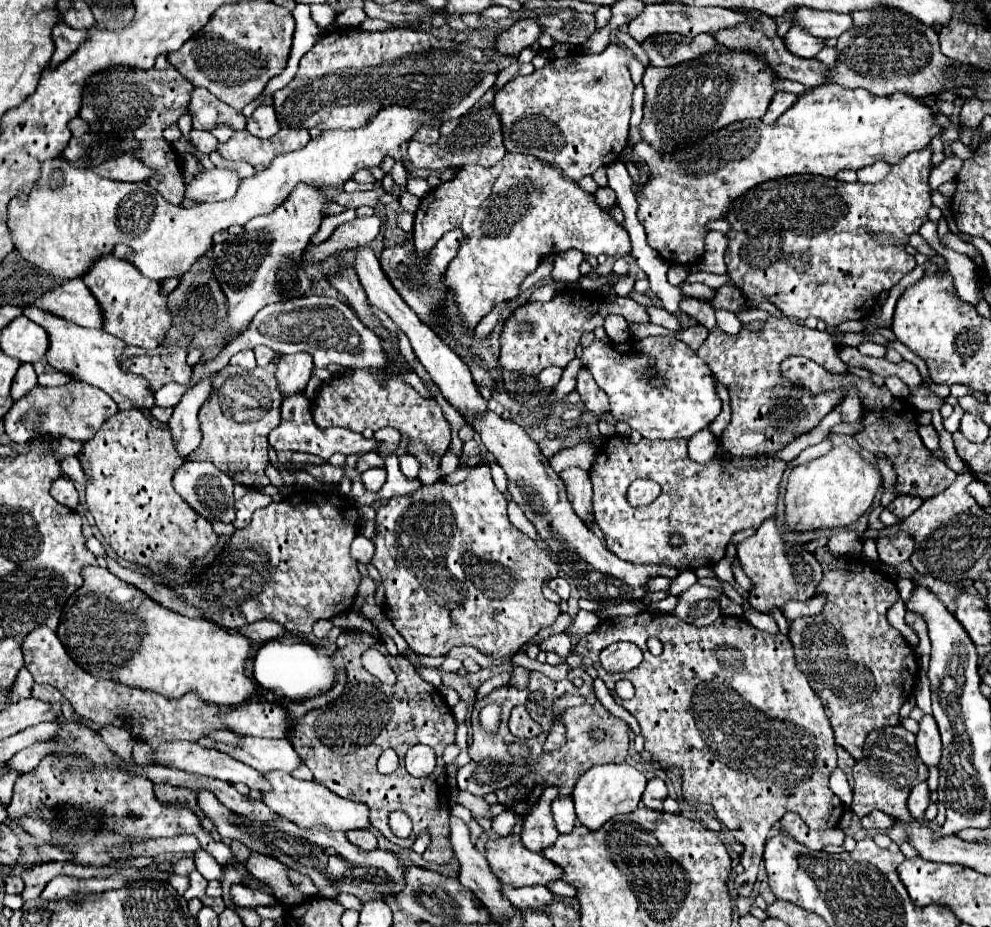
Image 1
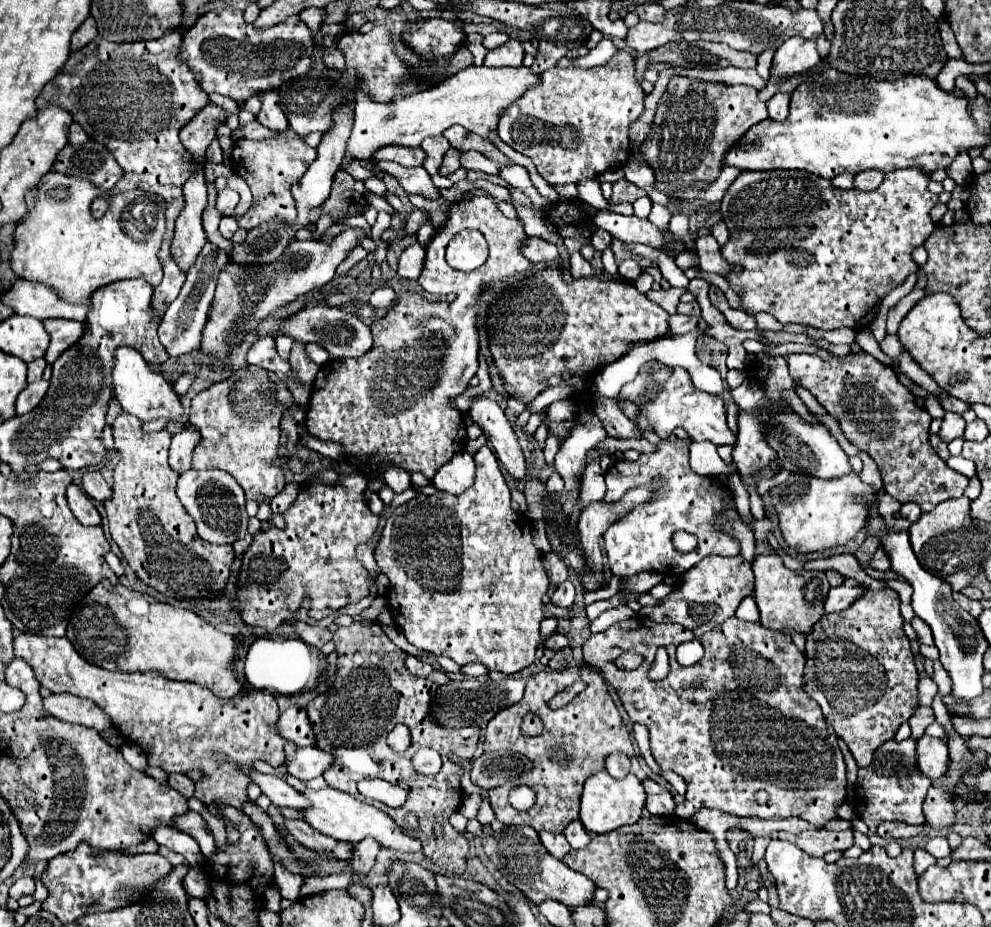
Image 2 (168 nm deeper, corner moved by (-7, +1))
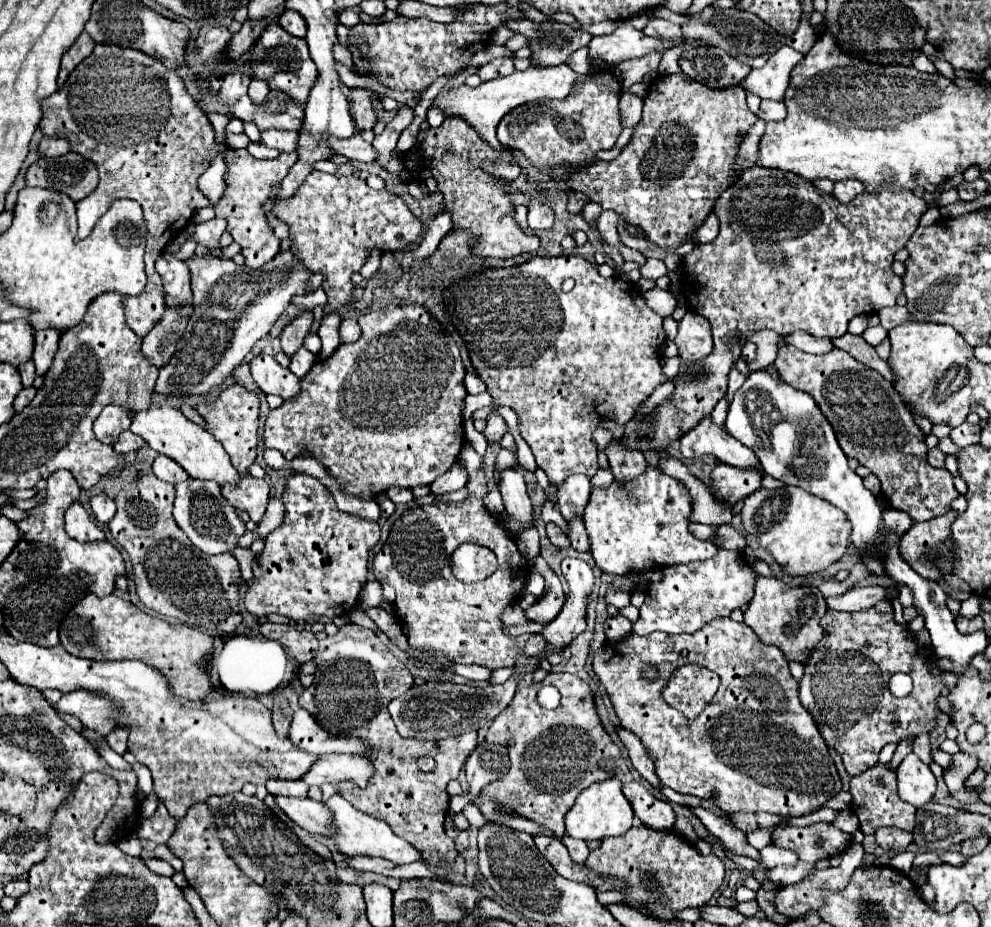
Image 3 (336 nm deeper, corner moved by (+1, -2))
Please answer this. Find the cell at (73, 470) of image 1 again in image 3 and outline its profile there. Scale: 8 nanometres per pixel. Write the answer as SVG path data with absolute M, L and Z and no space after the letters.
M106 494L94 496L94 498L90 500L90 506L92 506L92 510L94 510L96 520L102 522L102 524L108 524L108 522L114 518L114 514L116 514L116 504L114 504L114 500L108 498Z

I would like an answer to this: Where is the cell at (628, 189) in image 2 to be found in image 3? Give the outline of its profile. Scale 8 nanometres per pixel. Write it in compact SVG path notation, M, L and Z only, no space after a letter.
M684 74L656 76L648 86L648 96L644 98L642 120L634 128L632 138L620 156L612 162L596 160L582 170L566 172L564 182L570 190L586 194L590 202L598 202L602 210L614 210L624 216L628 224L642 228L646 238L660 248L680 246L702 226L722 190L736 180L736 176L732 178L732 172L736 168L738 148L756 120L756 114L746 106L746 92L740 86L712 90L696 80L688 80Z

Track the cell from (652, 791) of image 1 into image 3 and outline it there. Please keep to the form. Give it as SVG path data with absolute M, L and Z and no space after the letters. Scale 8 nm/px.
M640 782L624 784L622 792L632 804L634 814L642 820L642 824L654 830L672 830L676 822L676 814L668 802L654 798Z

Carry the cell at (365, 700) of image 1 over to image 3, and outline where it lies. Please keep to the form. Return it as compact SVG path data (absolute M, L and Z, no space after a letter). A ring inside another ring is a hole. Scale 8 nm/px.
M346 624L334 636L320 640L318 654L314 656L316 670L314 682L300 694L300 706L308 710L320 726L330 734L352 734L380 750L370 756L376 774L364 790L352 782L340 784L340 794L358 810L384 820L394 834L408 840L422 854L424 862L438 866L452 866L456 858L454 840L444 834L444 820L448 814L446 784L456 780L464 762L478 744L476 732L444 740L406 740L396 732L388 714L390 700L404 694L414 686L414 678L404 664L380 642L380 638L358 624ZM428 754L436 760L436 770L424 774L418 770L416 760Z

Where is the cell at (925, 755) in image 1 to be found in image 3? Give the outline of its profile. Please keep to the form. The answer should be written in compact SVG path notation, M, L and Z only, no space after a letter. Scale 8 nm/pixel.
M914 752L908 754L898 766L898 796L908 804L920 808L932 800L936 792L936 778L930 766L924 764Z

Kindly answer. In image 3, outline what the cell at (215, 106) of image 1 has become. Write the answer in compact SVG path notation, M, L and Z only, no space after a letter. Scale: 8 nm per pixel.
M250 144L248 146L248 150L256 156L256 158L278 158L280 154L278 154L278 150L272 150L272 148L268 148L268 146L264 146L264 144Z

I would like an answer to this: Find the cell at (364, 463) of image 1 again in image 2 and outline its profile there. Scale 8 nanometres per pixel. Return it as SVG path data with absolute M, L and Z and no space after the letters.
M384 467L382 477L394 493L402 493L404 489L410 487L410 473L402 471L400 467Z

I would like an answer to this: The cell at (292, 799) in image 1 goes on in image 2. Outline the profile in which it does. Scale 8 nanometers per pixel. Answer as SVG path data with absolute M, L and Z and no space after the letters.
M324 787L318 791L306 789L306 791L302 791L302 795L306 795L306 799L310 801L310 807L306 807L306 811L300 811L300 815L312 829L320 831L322 835L328 835L336 841L348 841L348 843L360 841L364 837L374 837L382 847L392 847L398 851L420 851L422 849L420 841L412 835L402 833L400 827L388 817L386 811L382 811L374 805L362 803L344 791Z

